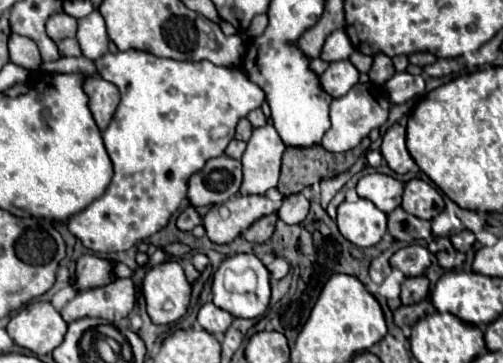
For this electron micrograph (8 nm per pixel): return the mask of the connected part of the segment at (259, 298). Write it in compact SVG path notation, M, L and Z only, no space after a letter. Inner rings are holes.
M240 253L234 255L230 259L226 259L220 269L214 273L214 305L228 311L232 317L240 317L240 319L256 319L260 317L266 309L268 309L268 301L270 301L270 273L266 271L266 267L262 265L262 261L256 255L248 255L248 253ZM232 265L242 265L254 269L254 273L258 275L258 289L254 293L246 293L246 295L238 295L238 293L228 293L224 289L224 271Z

